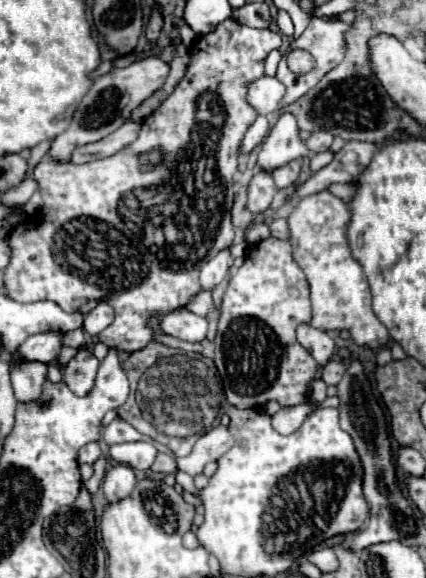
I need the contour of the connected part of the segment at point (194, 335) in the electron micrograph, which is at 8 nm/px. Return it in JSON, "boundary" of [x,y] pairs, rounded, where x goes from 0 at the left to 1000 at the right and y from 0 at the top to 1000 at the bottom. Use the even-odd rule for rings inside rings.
{"boundary":[[[423,533],[423,536],[408,536],[390,547],[380,547],[362,561],[362,567],[371,574],[404,578],[404,581],[441,588],[441,592],[474,592],[488,574],[488,550],[460,547],[460,543],[441,540],[437,533]]]}

